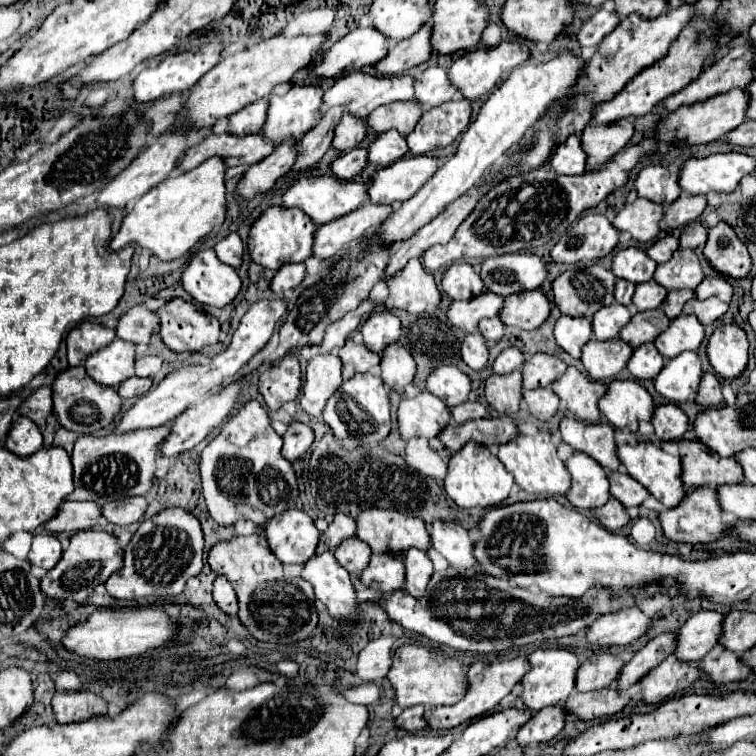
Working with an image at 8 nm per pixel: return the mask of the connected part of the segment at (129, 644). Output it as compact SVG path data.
M119 609L119 611L95 611L85 623L75 625L63 637L63 645L81 657L89 659L129 659L139 657L149 649L161 647L173 637L175 619L169 619L159 609Z

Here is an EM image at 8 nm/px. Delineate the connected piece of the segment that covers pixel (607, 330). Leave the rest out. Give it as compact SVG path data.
M611 303L607 307L601 307L595 315L593 315L593 333L595 339L599 341L607 341L617 337L619 329L631 319L631 309L619 303Z

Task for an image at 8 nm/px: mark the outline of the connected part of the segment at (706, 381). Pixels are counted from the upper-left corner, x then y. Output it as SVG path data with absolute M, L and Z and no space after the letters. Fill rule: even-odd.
M705 373L703 375L695 401L699 405L703 405L703 407L715 407L715 405L719 405L723 401L721 385L719 385L719 381L717 381L717 377L713 373Z

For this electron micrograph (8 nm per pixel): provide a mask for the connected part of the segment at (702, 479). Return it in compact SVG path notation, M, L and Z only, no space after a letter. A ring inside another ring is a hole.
M677 441L681 455L681 481L687 491L697 485L723 485L723 483L741 483L743 471L739 463L729 457L723 459L717 453L711 453L701 441Z

